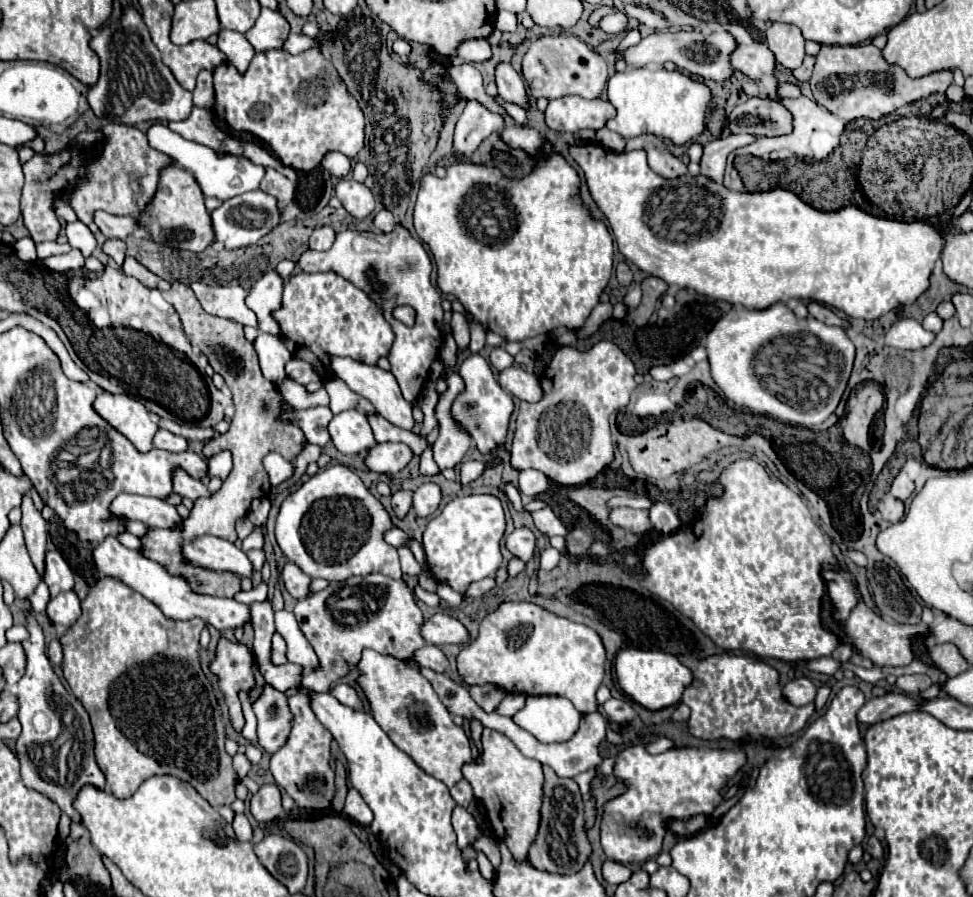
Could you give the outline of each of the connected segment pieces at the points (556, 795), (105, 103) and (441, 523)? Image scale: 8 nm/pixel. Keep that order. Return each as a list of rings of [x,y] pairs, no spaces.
[[[543,765],[545,777],[543,792],[543,810],[541,810],[541,828],[535,844],[529,852],[529,862],[537,870],[547,870],[551,874],[575,874],[583,868],[591,854],[591,844],[587,840],[587,832],[583,830],[583,802],[579,794],[579,786],[575,780],[559,778],[553,770]]]
[[[125,6],[121,20],[101,30],[91,48],[101,58],[101,74],[97,84],[89,88],[87,102],[99,120],[137,124],[145,120],[183,120],[189,116],[193,102],[191,92],[185,90],[171,70],[161,62],[161,54],[153,44],[143,18]]]
[[[471,494],[453,498],[443,508],[443,512],[427,524],[423,532],[423,548],[433,578],[451,584],[453,590],[463,594],[469,582],[491,576],[503,560],[499,552],[503,532],[505,532],[505,516],[497,496]]]

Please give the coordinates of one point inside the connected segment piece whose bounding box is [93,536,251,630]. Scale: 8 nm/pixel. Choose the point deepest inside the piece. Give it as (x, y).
(173, 595)

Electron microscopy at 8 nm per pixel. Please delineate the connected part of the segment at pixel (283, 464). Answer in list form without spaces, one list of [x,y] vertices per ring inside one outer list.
[[[273,452],[273,454],[267,454],[265,460],[263,460],[263,464],[265,464],[265,470],[267,470],[269,480],[271,480],[271,492],[273,492],[279,484],[287,482],[287,480],[293,476],[293,470],[295,470],[293,462],[285,460],[281,454],[275,454],[275,452]]]

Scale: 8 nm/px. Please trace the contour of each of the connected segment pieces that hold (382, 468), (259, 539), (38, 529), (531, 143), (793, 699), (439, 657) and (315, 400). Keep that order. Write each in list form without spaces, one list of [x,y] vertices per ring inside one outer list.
[[[383,442],[367,450],[365,466],[379,474],[395,474],[403,470],[411,458],[413,458],[413,452],[405,444]]]
[[[253,528],[253,532],[243,540],[243,550],[249,552],[251,548],[263,548],[263,532],[261,532],[261,528]]]
[[[29,494],[23,496],[21,512],[23,512],[21,528],[23,528],[23,534],[25,534],[29,556],[31,556],[33,564],[35,564],[35,568],[39,572],[43,572],[43,566],[45,566],[45,562],[43,562],[45,560],[45,544],[47,544],[47,522],[43,520],[41,512],[33,506]]]
[[[509,118],[505,122],[505,128],[501,130],[501,136],[511,148],[525,148],[531,154],[535,154],[537,148],[541,146],[541,142],[543,142],[543,138],[539,136],[537,130],[525,128],[525,126],[517,126]]]
[[[801,676],[801,678],[795,678],[795,680],[789,680],[785,686],[783,686],[783,694],[787,696],[787,700],[793,704],[793,706],[805,706],[809,702],[815,700],[815,694],[817,694],[817,688],[815,684]]]
[[[427,644],[427,646],[419,648],[419,650],[415,650],[411,660],[415,660],[415,664],[419,668],[429,668],[429,670],[435,670],[435,672],[445,672],[447,666],[449,666],[445,654],[433,644]]]
[[[285,378],[283,384],[279,386],[279,392],[297,410],[315,408],[315,406],[329,406],[329,394],[323,386],[317,392],[309,392],[305,386],[299,386],[295,380]]]

